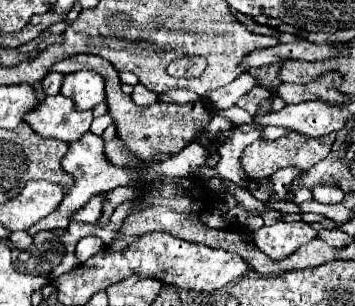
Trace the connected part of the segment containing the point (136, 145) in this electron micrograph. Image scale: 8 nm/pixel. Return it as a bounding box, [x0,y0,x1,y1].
[50,55,212,173]

